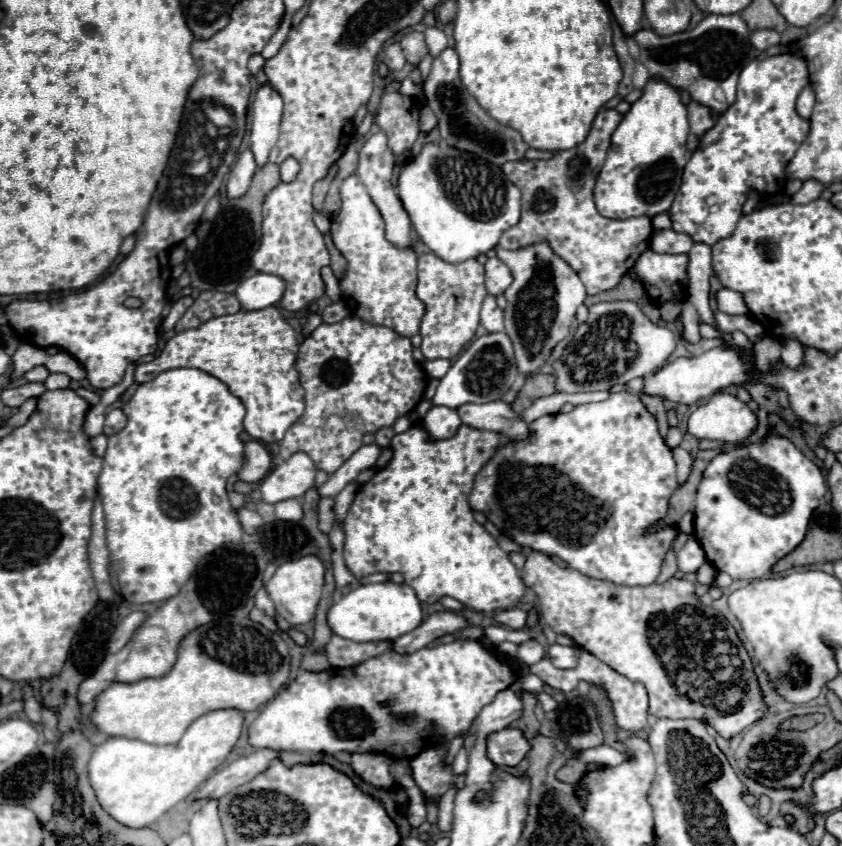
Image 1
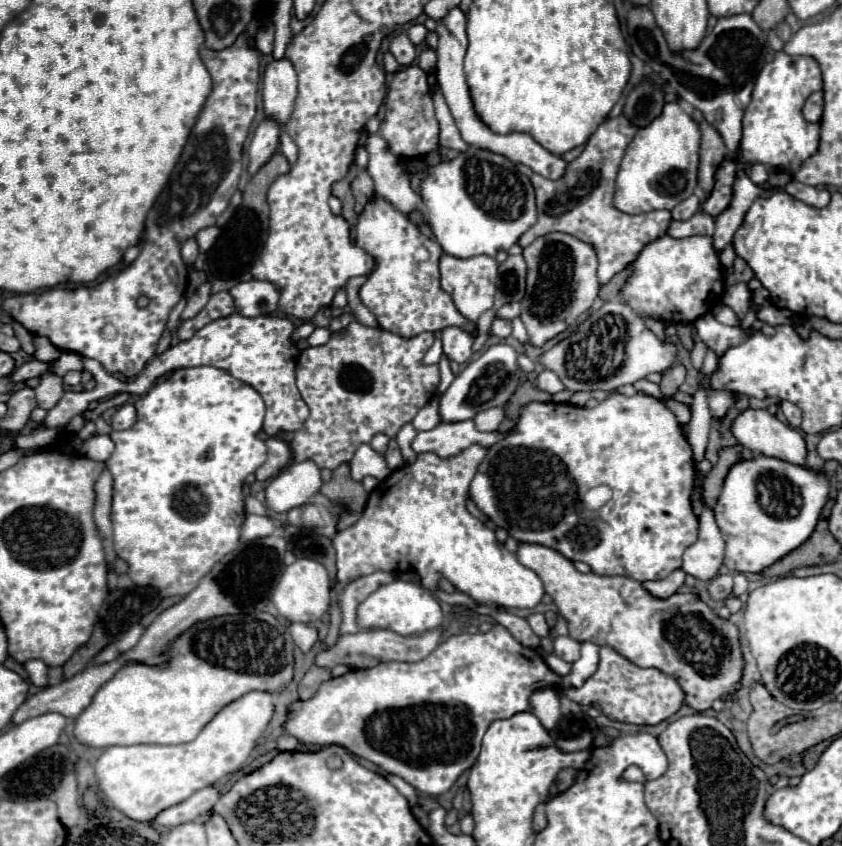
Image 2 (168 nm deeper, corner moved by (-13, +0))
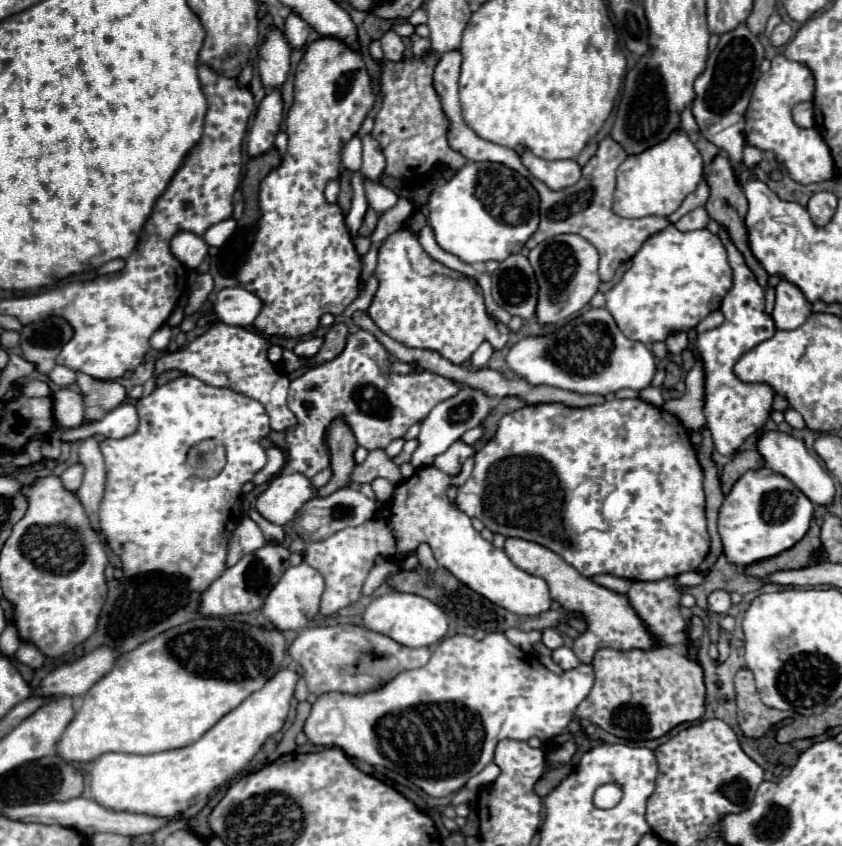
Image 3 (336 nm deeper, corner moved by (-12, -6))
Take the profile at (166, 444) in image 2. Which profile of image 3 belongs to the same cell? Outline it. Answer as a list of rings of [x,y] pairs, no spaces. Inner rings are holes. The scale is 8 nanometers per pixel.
[[[178,377],[158,387],[136,403],[140,427],[124,439],[104,439],[100,443],[106,463],[106,489],[100,503],[100,529],[110,549],[122,559],[126,577],[146,571],[164,571],[184,575],[190,591],[204,591],[226,569],[228,541],[240,523],[242,485],[266,465],[266,451],[260,439],[268,437],[270,417],[266,409],[250,397],[232,389],[204,385],[196,377]],[[204,439],[218,439],[226,449],[226,465],[216,477],[198,477],[188,465],[188,451]]]

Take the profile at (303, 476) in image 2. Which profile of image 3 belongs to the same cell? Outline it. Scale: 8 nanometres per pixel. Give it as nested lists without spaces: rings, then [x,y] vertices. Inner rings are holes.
[[[282,473],[274,477],[268,489],[256,499],[256,509],[264,519],[286,525],[308,499],[312,499],[310,479],[300,473]]]

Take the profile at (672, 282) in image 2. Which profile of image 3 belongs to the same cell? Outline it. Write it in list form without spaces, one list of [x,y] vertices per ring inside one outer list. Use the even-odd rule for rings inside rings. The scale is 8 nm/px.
[[[672,223],[654,233],[640,251],[632,257],[632,267],[624,273],[624,277],[608,289],[606,295],[606,309],[614,317],[620,331],[634,341],[640,343],[656,343],[664,341],[672,331],[690,331],[694,329],[706,315],[720,309],[724,295],[732,287],[732,269],[726,259],[726,249],[718,235],[710,233],[708,229],[696,231],[678,231]]]

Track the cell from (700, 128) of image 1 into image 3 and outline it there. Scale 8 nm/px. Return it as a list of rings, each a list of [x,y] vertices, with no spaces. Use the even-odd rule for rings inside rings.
[[[718,155],[712,165],[710,165],[712,173],[708,173],[708,185],[710,185],[710,199],[706,203],[706,211],[710,215],[710,219],[714,219],[718,225],[724,225],[728,227],[728,233],[732,237],[732,241],[736,241],[736,247],[744,253],[744,259],[748,261],[748,267],[756,273],[756,279],[760,281],[760,285],[766,289],[768,285],[768,273],[764,271],[764,267],[758,263],[758,259],[752,255],[750,251],[750,245],[748,245],[748,231],[746,231],[746,225],[744,225],[744,217],[746,217],[746,211],[748,211],[748,199],[744,195],[744,189],[738,181],[738,177],[734,175],[734,169],[730,165],[730,159],[726,155]]]

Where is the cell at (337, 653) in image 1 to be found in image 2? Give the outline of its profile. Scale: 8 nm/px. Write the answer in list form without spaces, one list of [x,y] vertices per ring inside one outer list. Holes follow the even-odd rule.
[[[375,571],[371,575],[363,575],[351,583],[345,585],[343,593],[341,593],[341,611],[343,611],[343,623],[341,623],[341,635],[349,635],[349,633],[357,633],[357,623],[353,619],[353,613],[357,609],[357,605],[369,597],[379,585],[391,583],[395,579],[395,573],[387,573],[387,571]]]

